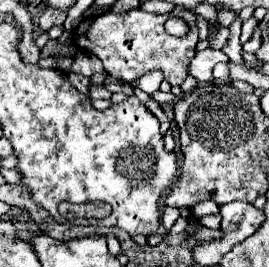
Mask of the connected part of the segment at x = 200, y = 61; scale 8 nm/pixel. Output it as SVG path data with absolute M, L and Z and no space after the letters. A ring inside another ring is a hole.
M202 50L198 52L198 56L192 58L192 64L190 64L190 74L198 80L198 82L212 82L212 68L214 64L218 62L229 61L228 56L222 52L222 50Z

